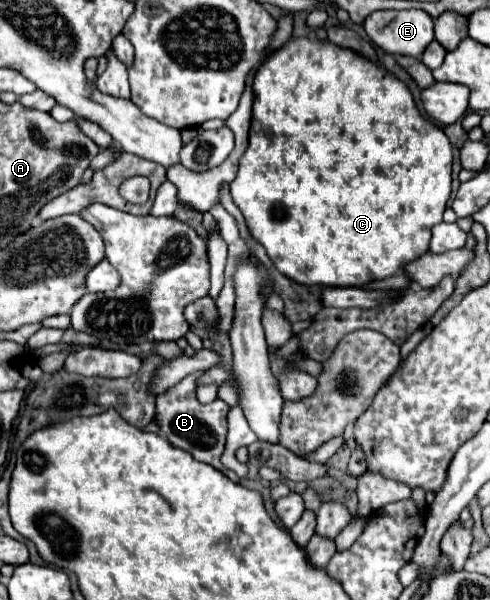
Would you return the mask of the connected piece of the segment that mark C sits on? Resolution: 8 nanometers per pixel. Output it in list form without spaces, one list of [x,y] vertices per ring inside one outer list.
[[[306,36],[290,38],[284,46],[272,50],[256,68],[254,82],[254,108],[252,108],[252,124],[250,124],[250,144],[240,158],[240,170],[236,180],[230,184],[230,194],[234,204],[242,210],[246,218],[246,226],[250,234],[260,242],[268,256],[272,258],[278,272],[300,284],[318,284],[318,286],[356,286],[374,280],[382,280],[386,276],[394,276],[402,272],[404,264],[412,262],[428,252],[430,230],[432,226],[442,222],[442,214],[447,208],[452,184],[452,146],[442,128],[434,126],[418,112],[408,86],[392,76],[388,70],[368,60],[360,52],[350,48],[342,48],[328,40],[310,40]]]

